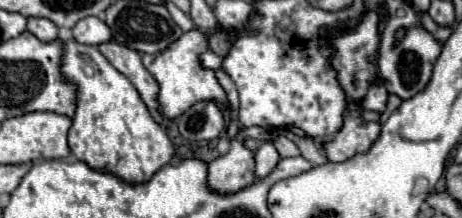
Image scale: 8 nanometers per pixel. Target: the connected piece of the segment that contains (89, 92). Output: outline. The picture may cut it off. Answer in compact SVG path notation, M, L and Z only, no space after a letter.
M73 38L65 40L61 80L77 88L77 108L67 134L71 154L77 160L87 162L95 170L111 172L125 182L147 182L159 168L169 164L173 144L167 132L153 120L137 88L111 66L97 46L79 44Z

